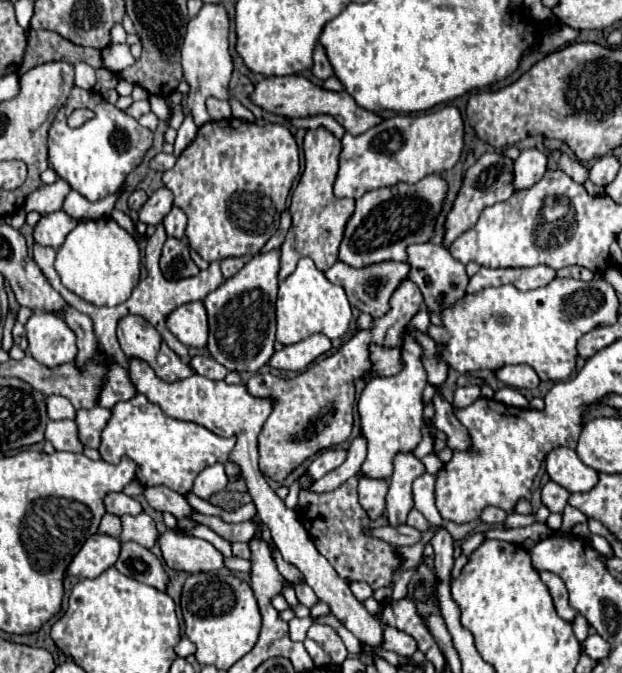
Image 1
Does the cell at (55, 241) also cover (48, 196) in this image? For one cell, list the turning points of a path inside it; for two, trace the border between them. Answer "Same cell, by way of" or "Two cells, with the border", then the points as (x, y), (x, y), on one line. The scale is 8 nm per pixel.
Two cells, with the border (41, 216), (48, 215), (48, 213), (54, 213), (54, 211), (63, 210)

